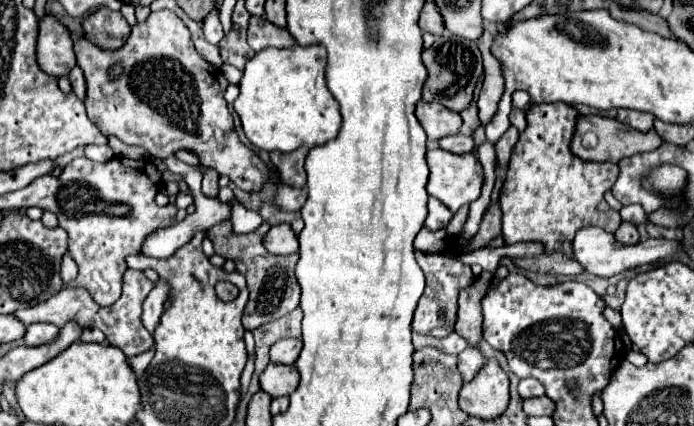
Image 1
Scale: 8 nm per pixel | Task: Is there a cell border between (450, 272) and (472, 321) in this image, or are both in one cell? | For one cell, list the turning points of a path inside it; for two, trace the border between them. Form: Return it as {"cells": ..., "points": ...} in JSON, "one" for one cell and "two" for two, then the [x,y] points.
{"cells":"two","points":[[452,329],[456,324],[458,297],[460,289],[468,288],[470,285],[472,285],[472,283],[475,283],[477,280]]}

